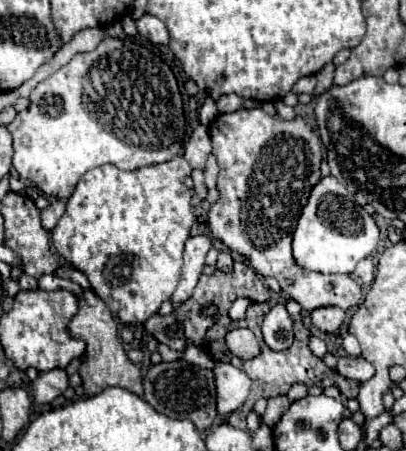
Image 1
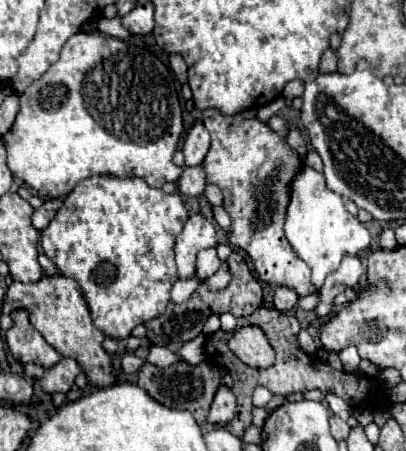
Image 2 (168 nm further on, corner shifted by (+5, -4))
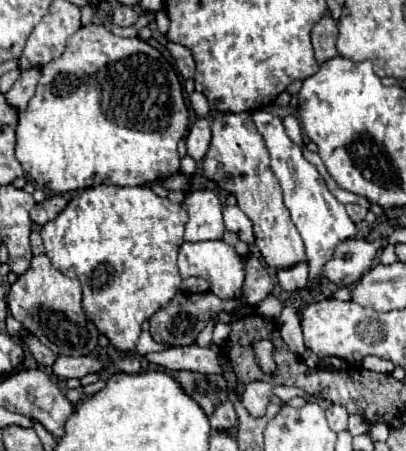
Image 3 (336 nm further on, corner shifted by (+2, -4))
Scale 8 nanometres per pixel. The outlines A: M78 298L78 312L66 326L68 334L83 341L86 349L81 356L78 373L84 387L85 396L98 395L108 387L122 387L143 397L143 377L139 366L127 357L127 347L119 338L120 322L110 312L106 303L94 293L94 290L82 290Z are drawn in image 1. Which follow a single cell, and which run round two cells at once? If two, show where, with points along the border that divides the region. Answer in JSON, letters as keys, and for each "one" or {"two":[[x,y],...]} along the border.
{"A":"one"}

